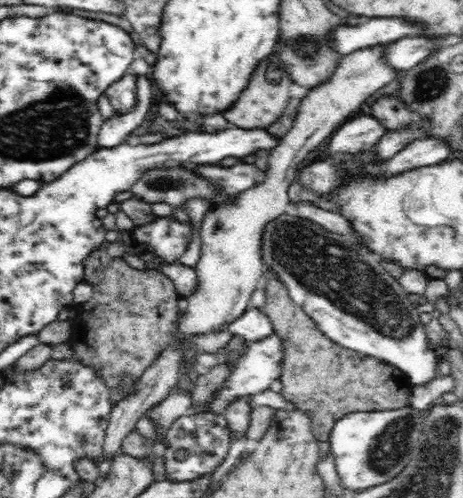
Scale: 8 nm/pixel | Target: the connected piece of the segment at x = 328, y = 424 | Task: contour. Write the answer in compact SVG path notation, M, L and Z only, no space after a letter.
M267 275L265 304L262 312L270 317L273 332L282 339L284 362L280 380L282 398L308 411L313 420L313 433L318 441L326 442L335 423L354 411L386 410L408 405L413 384L398 367L362 355L326 337L314 320L291 300L287 289Z

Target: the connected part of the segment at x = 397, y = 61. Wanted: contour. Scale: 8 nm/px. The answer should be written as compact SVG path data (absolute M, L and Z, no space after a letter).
M428 36L402 37L385 44L383 60L398 71L408 70L422 62L428 52L440 46L444 46L443 39L435 40Z

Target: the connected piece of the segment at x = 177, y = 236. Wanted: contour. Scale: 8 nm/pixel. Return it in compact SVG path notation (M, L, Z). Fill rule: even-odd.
M161 218L150 224L135 225L131 235L148 246L148 253L156 254L168 263L177 262L190 246L192 225L175 218Z

